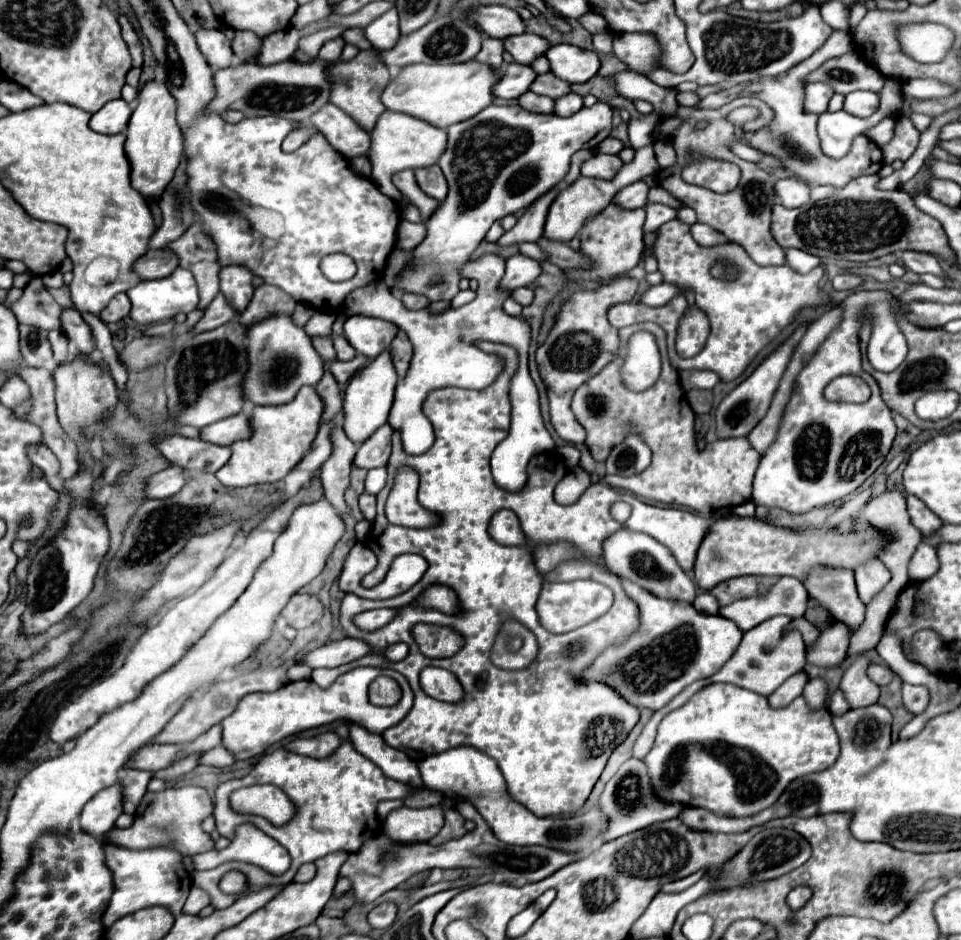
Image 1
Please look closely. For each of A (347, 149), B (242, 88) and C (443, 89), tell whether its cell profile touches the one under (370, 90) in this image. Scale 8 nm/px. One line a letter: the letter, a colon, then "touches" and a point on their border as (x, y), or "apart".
A: touches (349, 116)
B: touches (330, 82)
C: touches (382, 92)

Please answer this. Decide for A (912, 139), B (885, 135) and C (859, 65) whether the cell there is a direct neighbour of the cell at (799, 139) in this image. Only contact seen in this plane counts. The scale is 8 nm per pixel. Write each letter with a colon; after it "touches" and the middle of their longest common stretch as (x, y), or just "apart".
A: touches (881, 154)
B: touches (872, 140)
C: touches (826, 60)

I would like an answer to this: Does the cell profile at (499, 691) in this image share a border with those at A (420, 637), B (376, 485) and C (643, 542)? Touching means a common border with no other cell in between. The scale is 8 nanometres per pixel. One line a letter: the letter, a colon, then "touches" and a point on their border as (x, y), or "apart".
A: touches (436, 624)
B: touches (385, 483)
C: touches (660, 543)

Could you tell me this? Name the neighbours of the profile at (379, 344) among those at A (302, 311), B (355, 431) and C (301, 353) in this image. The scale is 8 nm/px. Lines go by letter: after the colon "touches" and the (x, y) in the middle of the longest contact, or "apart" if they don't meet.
A: apart
B: touches (379, 353)
C: apart

